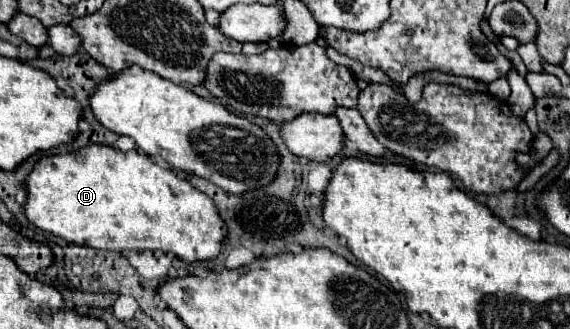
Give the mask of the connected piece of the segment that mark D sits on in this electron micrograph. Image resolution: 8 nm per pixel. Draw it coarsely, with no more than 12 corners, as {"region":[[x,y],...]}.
{"region":[[93,143],[33,165],[23,211],[57,237],[215,259],[205,193]]}

